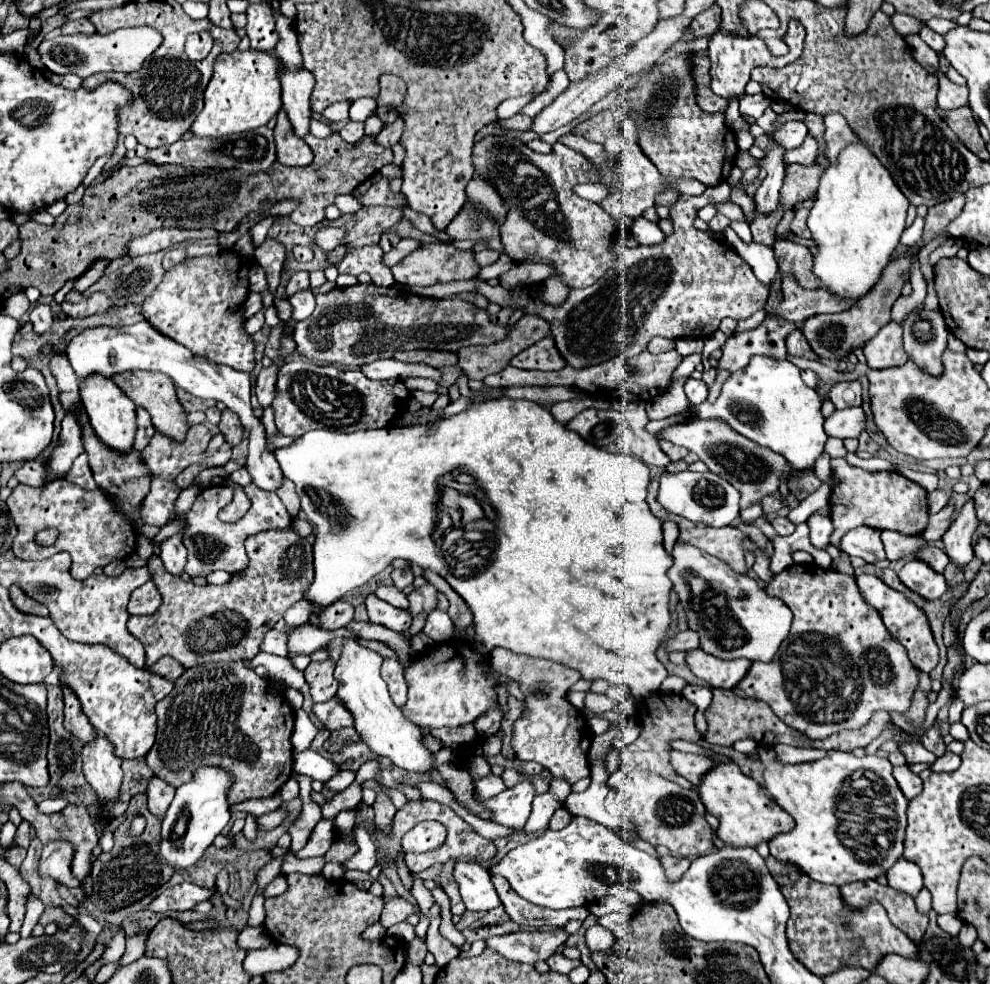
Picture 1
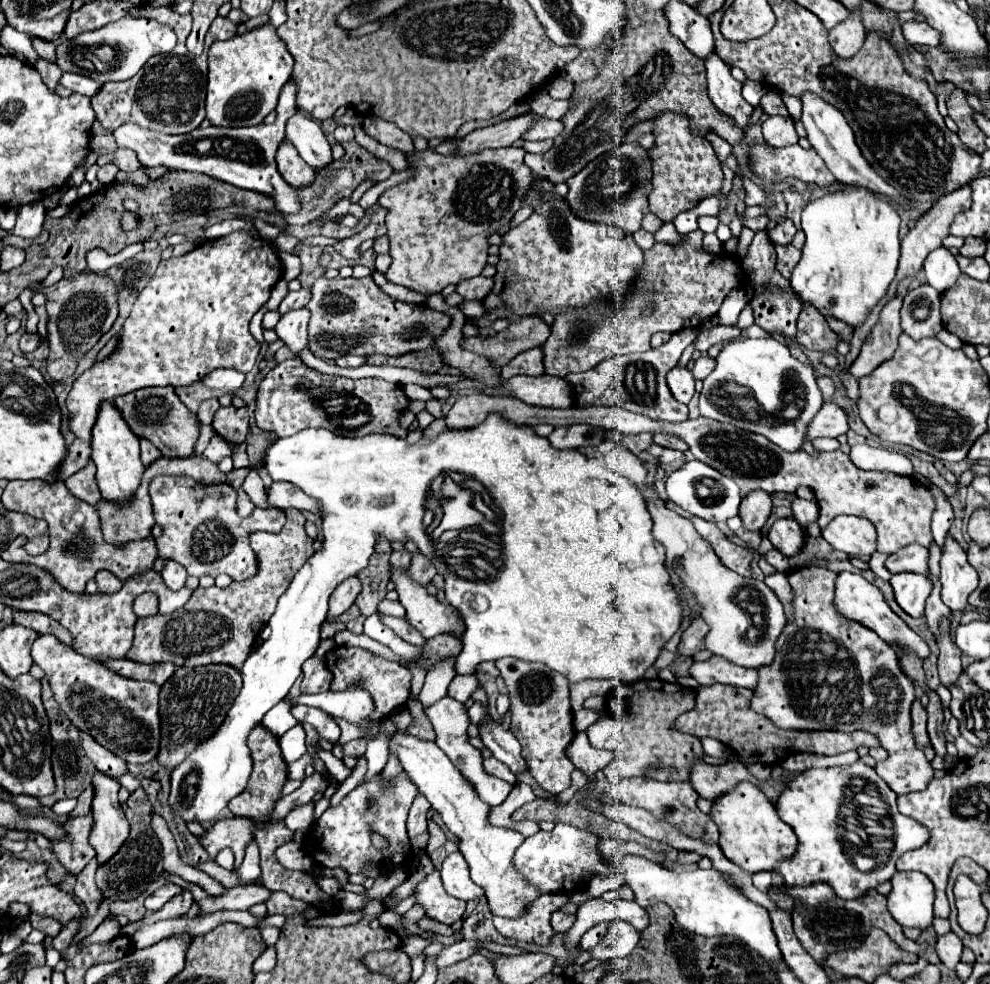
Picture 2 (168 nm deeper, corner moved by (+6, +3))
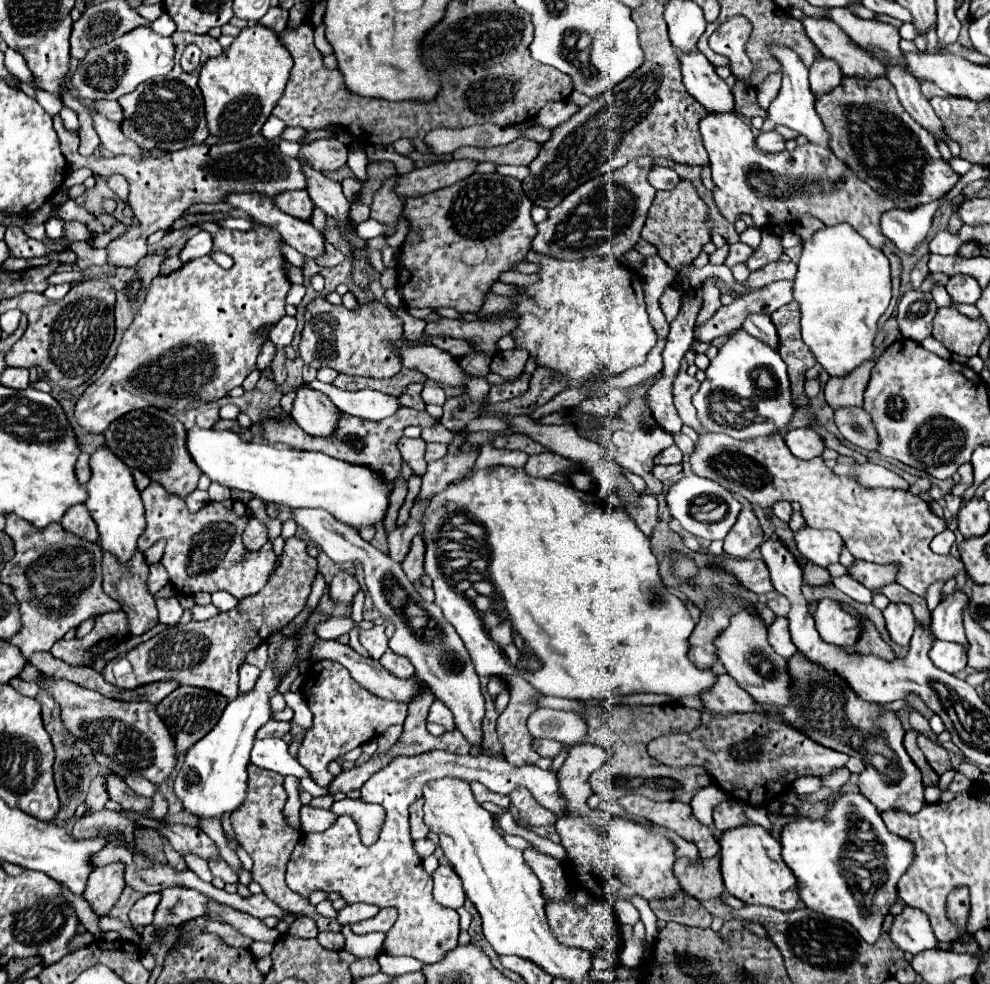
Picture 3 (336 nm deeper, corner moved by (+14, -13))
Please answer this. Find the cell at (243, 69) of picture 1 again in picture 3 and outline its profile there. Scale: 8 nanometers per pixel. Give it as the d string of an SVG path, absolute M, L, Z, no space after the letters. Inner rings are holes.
M262 24L246 26L220 56L210 58L200 70L200 90L210 134L222 138L222 142L238 142L250 132L256 136L280 100L290 68L292 56L272 28Z

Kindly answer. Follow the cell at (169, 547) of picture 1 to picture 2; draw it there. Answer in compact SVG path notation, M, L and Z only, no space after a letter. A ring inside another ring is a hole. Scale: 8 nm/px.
M164 560L162 578L164 578L164 582L166 582L166 586L168 586L170 590L180 590L180 588L184 586L188 574L186 574L186 570L184 570L178 562L174 562L174 560Z

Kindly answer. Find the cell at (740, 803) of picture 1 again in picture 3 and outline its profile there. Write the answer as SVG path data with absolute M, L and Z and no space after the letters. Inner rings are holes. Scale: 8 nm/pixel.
M762 826L734 828L720 836L720 856L722 856L722 878L726 892L736 896L746 904L758 904L768 908L778 908L782 912L792 912L802 908L798 886L794 874L782 860L780 842L766 832Z

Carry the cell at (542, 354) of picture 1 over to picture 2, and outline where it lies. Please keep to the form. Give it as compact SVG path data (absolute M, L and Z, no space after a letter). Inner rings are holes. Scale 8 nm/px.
M530 348L522 354L518 354L514 360L510 360L506 366L502 366L504 378L512 378L518 374L532 374L526 370L544 370L544 352L542 348Z

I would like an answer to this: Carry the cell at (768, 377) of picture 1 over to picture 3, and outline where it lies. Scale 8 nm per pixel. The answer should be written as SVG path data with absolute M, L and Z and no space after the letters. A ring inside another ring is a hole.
M746 330L732 332L718 348L718 356L710 362L706 380L692 396L692 404L706 432L722 432L738 440L776 432L784 434L786 424L796 412L790 400L790 380L784 360L774 348L750 336ZM754 370L760 370L758 378L752 376Z

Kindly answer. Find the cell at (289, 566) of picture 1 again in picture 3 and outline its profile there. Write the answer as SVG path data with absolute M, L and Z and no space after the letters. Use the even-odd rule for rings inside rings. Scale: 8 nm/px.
M290 538L286 540L280 568L270 576L268 584L258 594L240 600L236 608L222 612L210 620L192 620L180 626L174 636L170 636L170 630L162 630L154 638L138 644L124 654L132 664L130 674L126 674L124 678L114 678L112 668L108 668L106 664L102 676L106 682L122 690L134 690L158 680L178 680L180 684L206 688L234 700L238 696L238 668L242 666L246 654L266 642L274 628L282 630L302 612L316 574L316 560L308 556L306 542L300 538Z

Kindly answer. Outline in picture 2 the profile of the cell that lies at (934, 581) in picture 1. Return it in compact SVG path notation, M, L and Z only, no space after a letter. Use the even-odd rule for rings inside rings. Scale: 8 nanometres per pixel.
M902 572L894 574L890 578L890 584L894 588L896 602L910 614L910 616L922 616L926 598L932 592L932 580L926 574L914 574L914 572Z

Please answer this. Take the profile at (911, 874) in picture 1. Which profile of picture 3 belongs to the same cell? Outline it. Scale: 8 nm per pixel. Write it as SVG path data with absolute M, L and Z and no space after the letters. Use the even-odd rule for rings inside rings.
M906 906L904 912L894 918L890 938L894 944L898 944L898 948L910 954L938 948L938 940L930 928L928 916L922 910L914 910L910 906Z

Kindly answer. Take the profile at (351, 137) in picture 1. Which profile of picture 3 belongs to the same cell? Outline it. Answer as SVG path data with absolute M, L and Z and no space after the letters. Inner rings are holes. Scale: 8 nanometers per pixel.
M314 140L300 148L300 158L318 172L334 172L348 160L348 150L340 140Z

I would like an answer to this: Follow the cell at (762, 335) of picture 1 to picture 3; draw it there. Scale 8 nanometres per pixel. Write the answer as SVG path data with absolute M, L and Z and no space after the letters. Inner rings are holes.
M680 370L674 378L674 384L672 384L672 394L674 394L674 406L682 418L684 424L688 424L690 428L696 430L696 434L704 434L704 428L702 424L698 422L698 416L696 416L696 408L692 406L692 396L694 392L700 388L698 380L688 376L684 370Z

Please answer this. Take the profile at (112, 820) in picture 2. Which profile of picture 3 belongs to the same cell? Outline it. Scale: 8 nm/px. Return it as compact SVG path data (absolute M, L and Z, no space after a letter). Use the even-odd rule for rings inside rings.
M114 862L108 866L100 866L90 874L86 892L82 896L88 900L90 908L98 916L106 916L118 902L124 886L126 886L124 884L124 866Z

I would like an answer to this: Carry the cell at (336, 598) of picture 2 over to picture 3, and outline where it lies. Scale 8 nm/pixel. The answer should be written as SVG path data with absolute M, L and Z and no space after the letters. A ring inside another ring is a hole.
M338 572L330 584L330 596L336 604L348 604L354 600L354 594L360 590L358 580L348 572Z

